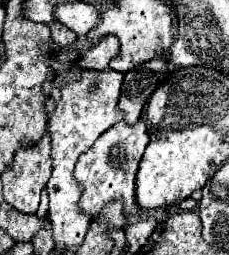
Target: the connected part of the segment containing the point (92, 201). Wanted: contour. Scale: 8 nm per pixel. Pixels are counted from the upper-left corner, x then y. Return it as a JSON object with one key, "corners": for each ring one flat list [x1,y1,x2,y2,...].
{"corners":[[125,121,113,125,111,129,107,129,89,151,85,151,77,165,75,165,75,181,81,183,83,193,79,199,79,209,83,213,87,213,91,219,99,217,99,213,103,211,103,205,109,205,111,201,123,201,125,205,125,225,133,225,145,219,155,219,159,223,163,223,169,217,169,209,149,209,143,211,139,209,137,201,135,201,135,177,137,177,137,169,139,169,139,161,143,157,143,151,149,143,149,135,145,129,145,121,137,121,135,125,127,125]]}

